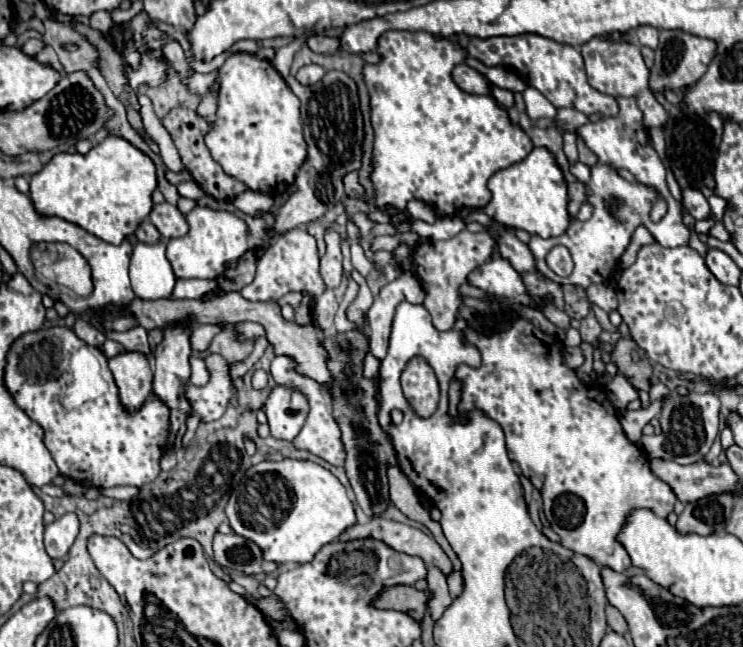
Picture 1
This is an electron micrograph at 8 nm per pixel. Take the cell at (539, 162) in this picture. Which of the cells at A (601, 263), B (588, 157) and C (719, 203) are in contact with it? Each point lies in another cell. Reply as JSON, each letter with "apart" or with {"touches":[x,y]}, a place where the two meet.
{"A":{"touches":[555,235]},"B":"apart","C":"apart"}

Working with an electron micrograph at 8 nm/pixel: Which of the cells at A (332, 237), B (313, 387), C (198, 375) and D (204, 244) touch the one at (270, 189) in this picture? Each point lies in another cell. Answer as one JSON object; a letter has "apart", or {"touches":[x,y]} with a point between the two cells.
{"A":"apart","B":"apart","C":"apart","D":"apart"}

